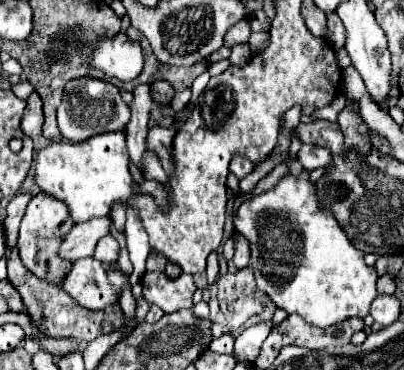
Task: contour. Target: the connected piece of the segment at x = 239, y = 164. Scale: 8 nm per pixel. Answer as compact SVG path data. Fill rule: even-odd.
M235 157L235 159L231 161L231 171L233 171L237 177L245 177L245 175L251 171L251 167L247 167L247 165L251 165L251 161L247 161L247 159L243 159L243 157Z

